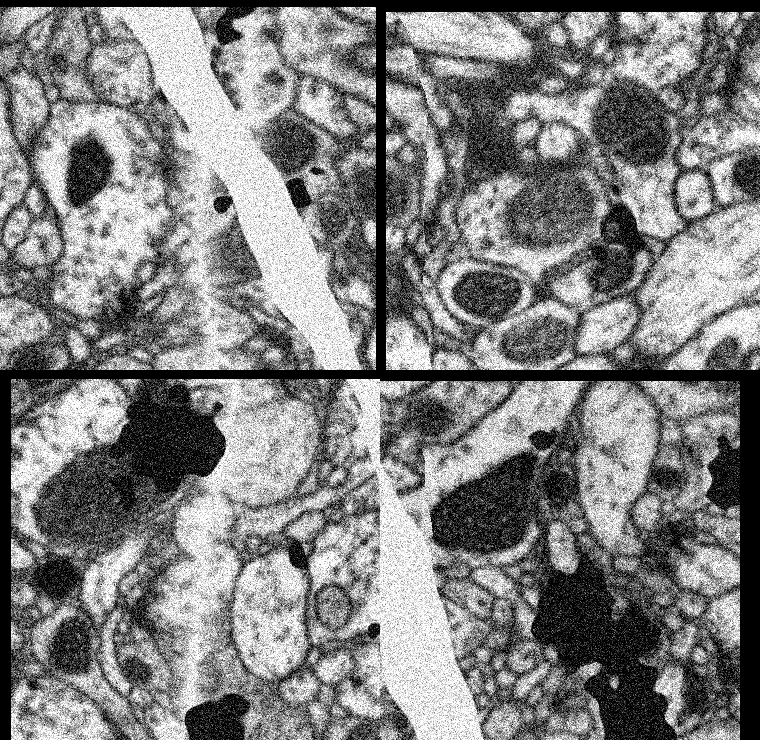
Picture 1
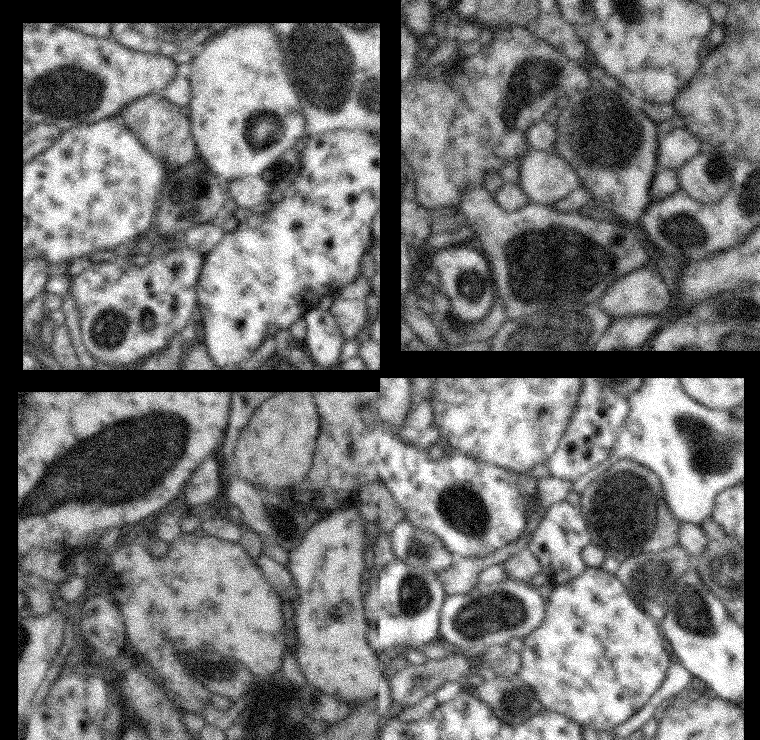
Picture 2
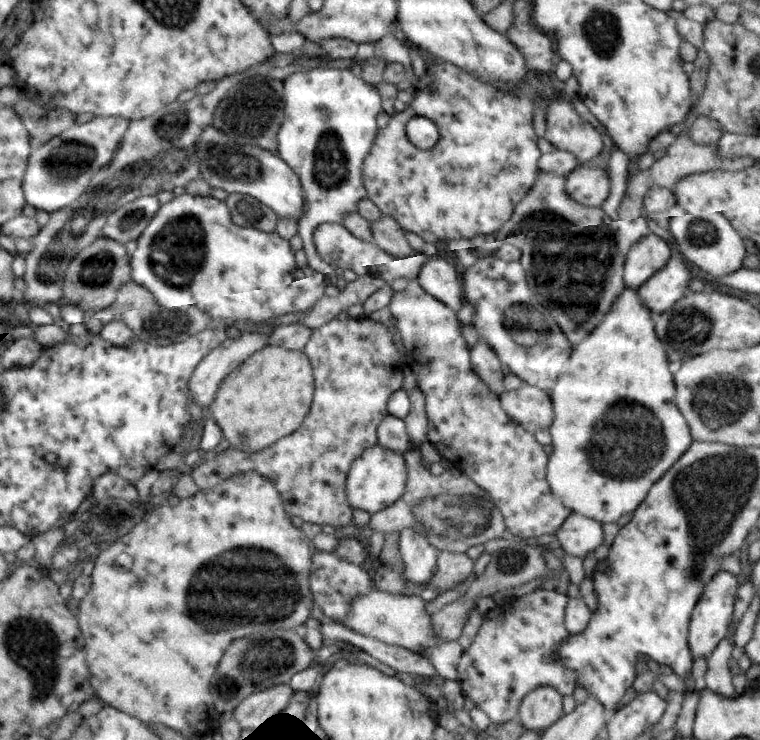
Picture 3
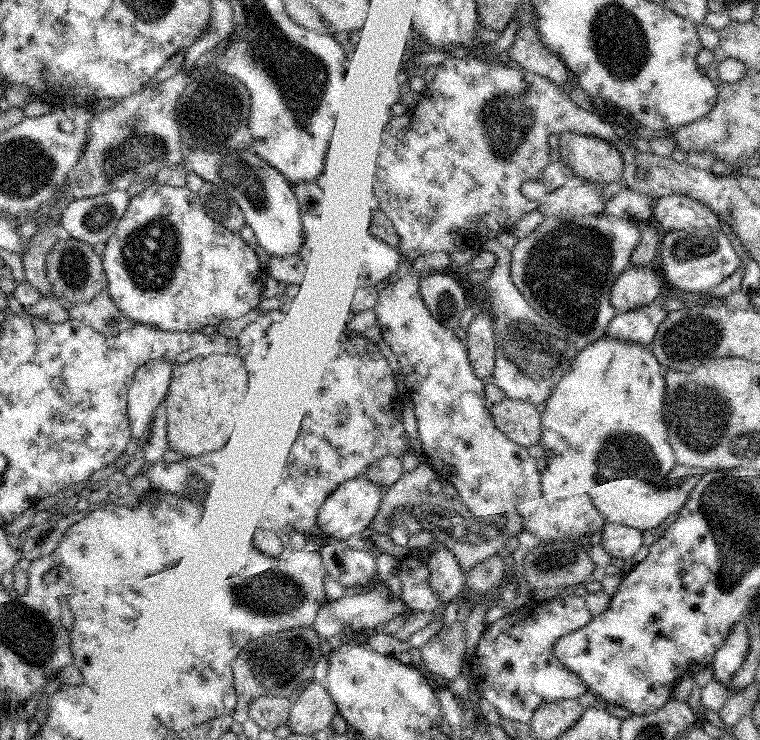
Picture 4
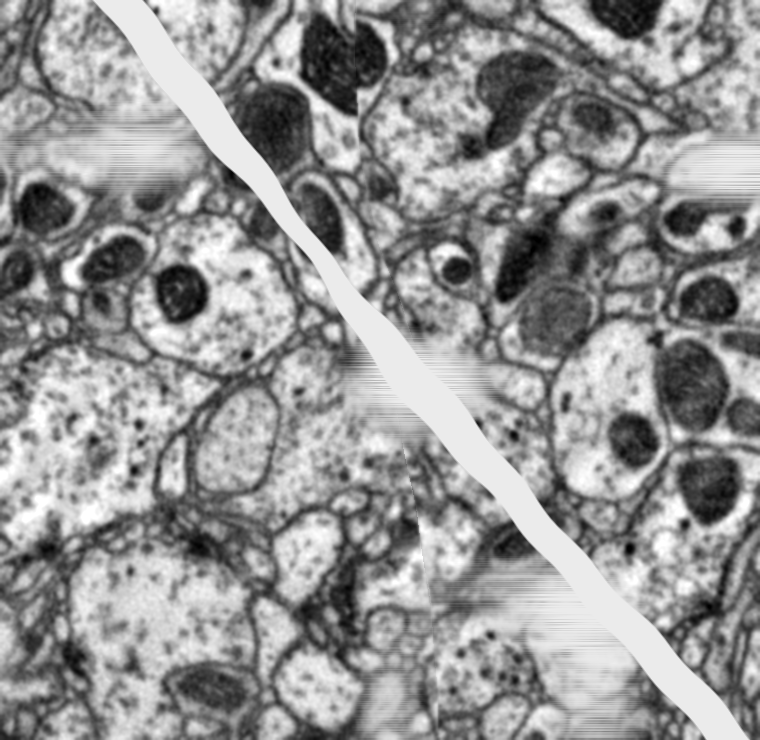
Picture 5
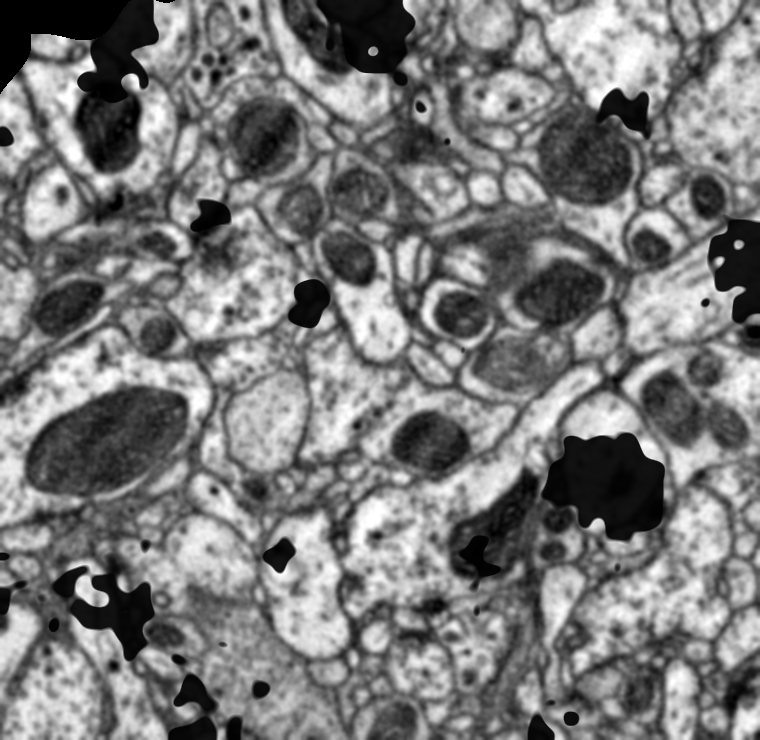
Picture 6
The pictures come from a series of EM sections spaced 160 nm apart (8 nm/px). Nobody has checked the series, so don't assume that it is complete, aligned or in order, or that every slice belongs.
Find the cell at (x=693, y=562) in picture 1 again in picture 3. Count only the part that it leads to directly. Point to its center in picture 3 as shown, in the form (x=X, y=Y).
(x=705, y=506)

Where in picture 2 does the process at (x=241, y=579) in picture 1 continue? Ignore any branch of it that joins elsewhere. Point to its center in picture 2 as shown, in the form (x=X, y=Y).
(x=332, y=648)

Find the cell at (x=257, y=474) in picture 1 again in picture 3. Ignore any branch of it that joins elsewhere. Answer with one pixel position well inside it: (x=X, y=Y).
(x=267, y=397)

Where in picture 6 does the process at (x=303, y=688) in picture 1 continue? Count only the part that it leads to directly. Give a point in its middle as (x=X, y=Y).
(x=328, y=675)

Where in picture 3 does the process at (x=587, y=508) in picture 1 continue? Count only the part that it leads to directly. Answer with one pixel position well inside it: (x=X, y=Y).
(x=615, y=429)

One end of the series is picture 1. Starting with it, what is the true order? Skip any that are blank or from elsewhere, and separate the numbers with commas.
1, 6, 2, 5, 4, 3

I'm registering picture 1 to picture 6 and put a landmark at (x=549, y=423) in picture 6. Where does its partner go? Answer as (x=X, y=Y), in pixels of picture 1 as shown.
(x=546, y=395)

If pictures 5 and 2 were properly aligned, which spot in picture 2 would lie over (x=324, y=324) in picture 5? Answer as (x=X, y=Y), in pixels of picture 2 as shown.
(x=697, y=678)

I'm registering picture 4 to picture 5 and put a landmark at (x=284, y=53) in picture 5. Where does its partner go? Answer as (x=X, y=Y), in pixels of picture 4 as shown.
(x=222, y=43)

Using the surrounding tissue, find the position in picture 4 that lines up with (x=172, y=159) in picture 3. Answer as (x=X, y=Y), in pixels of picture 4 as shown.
(x=140, y=151)

